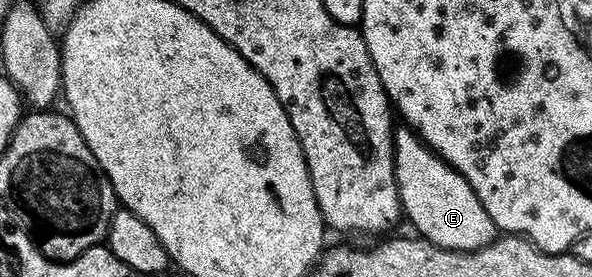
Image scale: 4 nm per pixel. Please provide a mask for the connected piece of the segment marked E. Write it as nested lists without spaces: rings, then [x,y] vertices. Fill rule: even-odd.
[[[400,127],[392,138],[396,148],[396,185],[400,189],[403,216],[412,220],[417,234],[443,249],[469,253],[496,240],[496,224],[486,215],[486,207],[474,195],[467,179],[454,171],[439,155],[432,152],[411,129]]]

